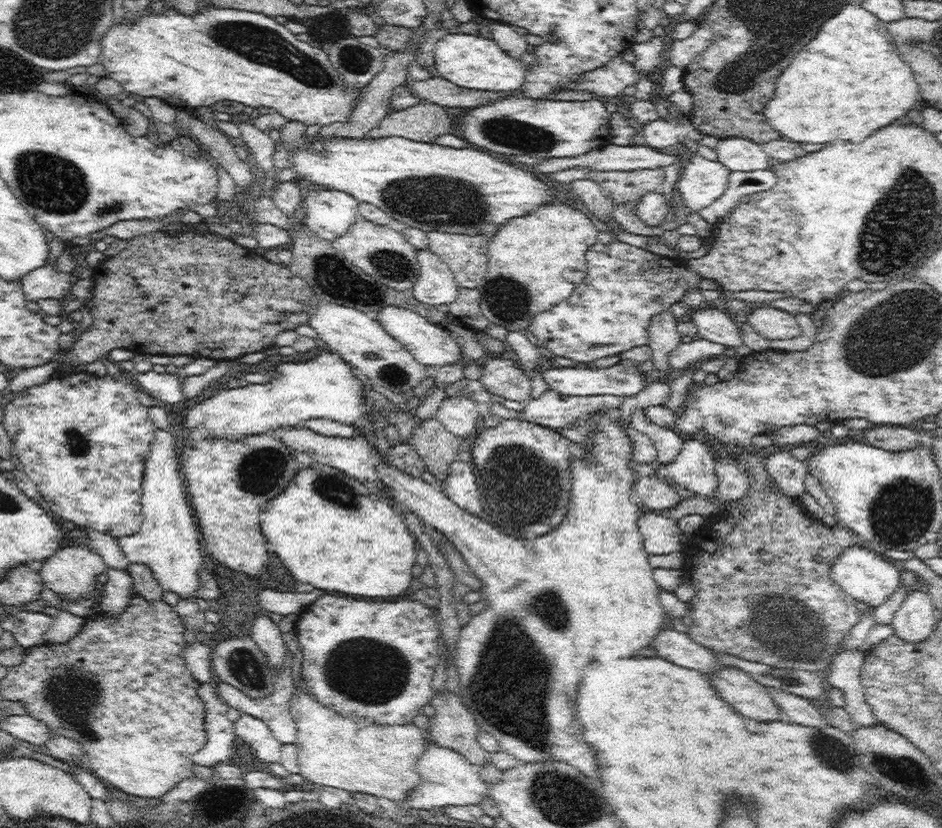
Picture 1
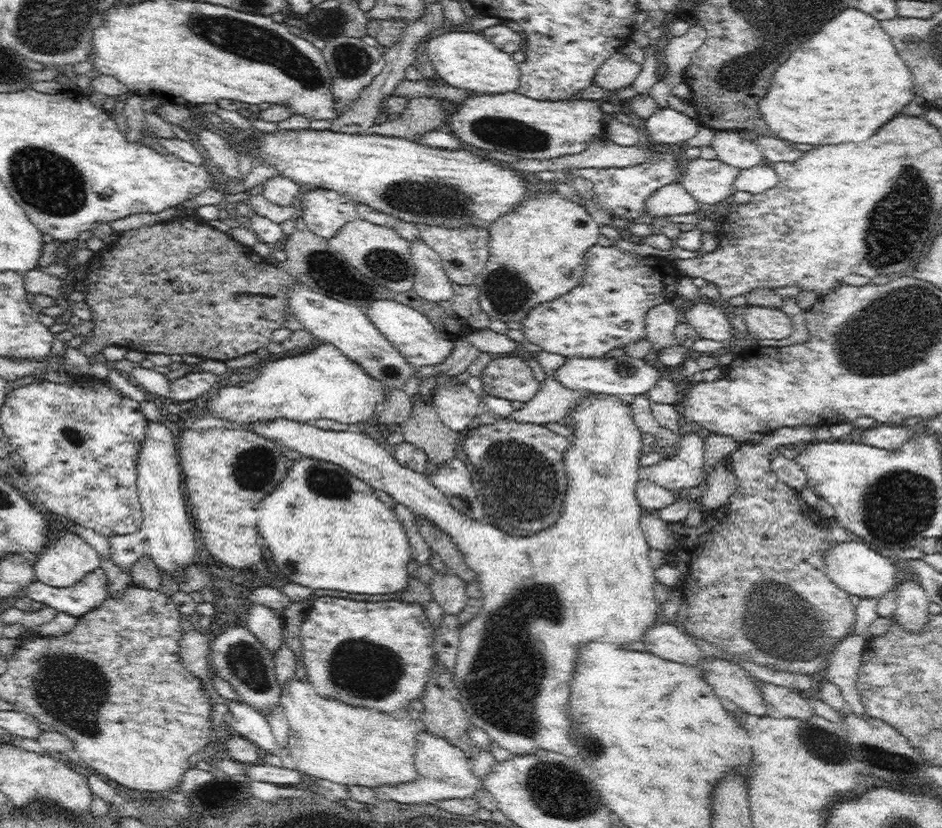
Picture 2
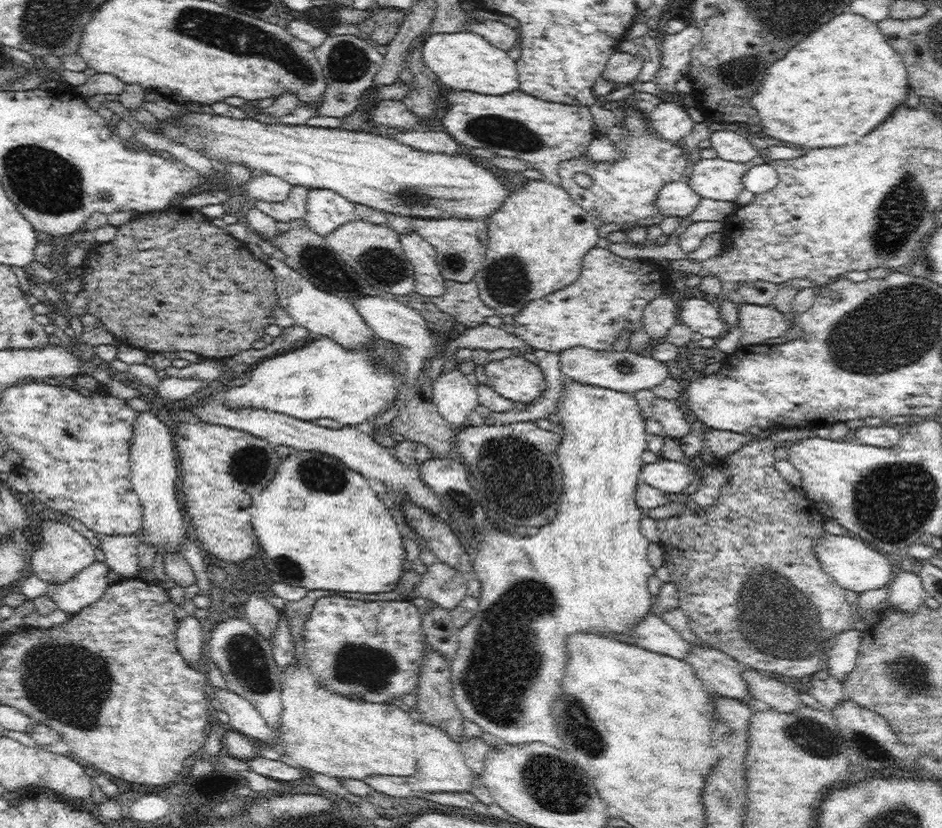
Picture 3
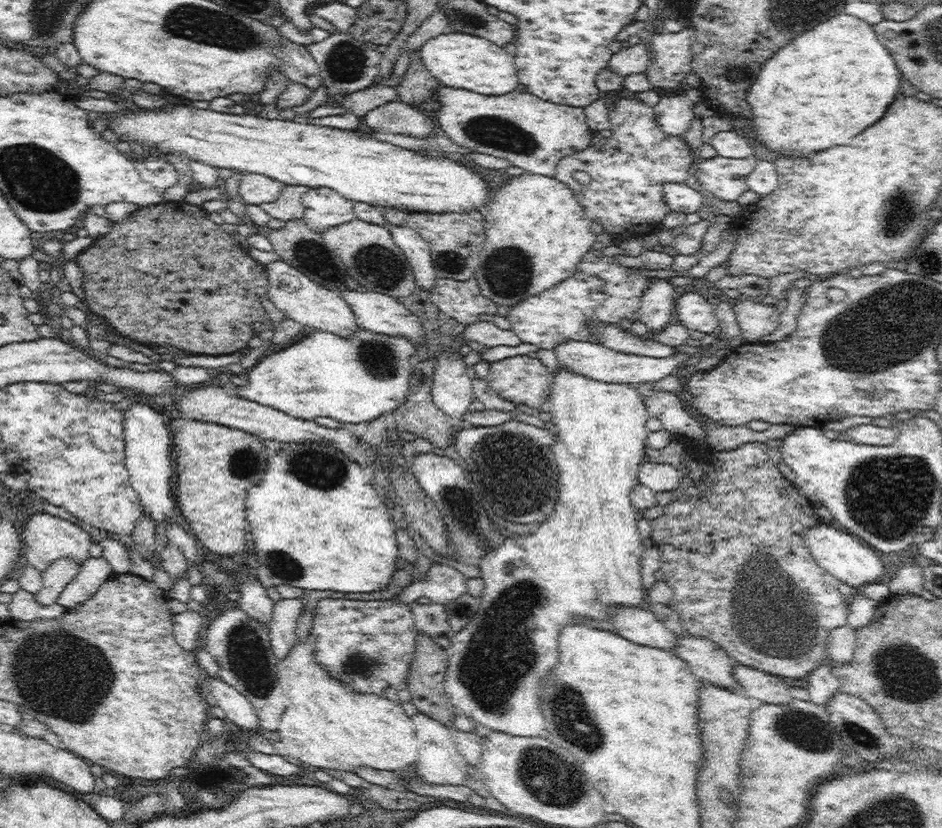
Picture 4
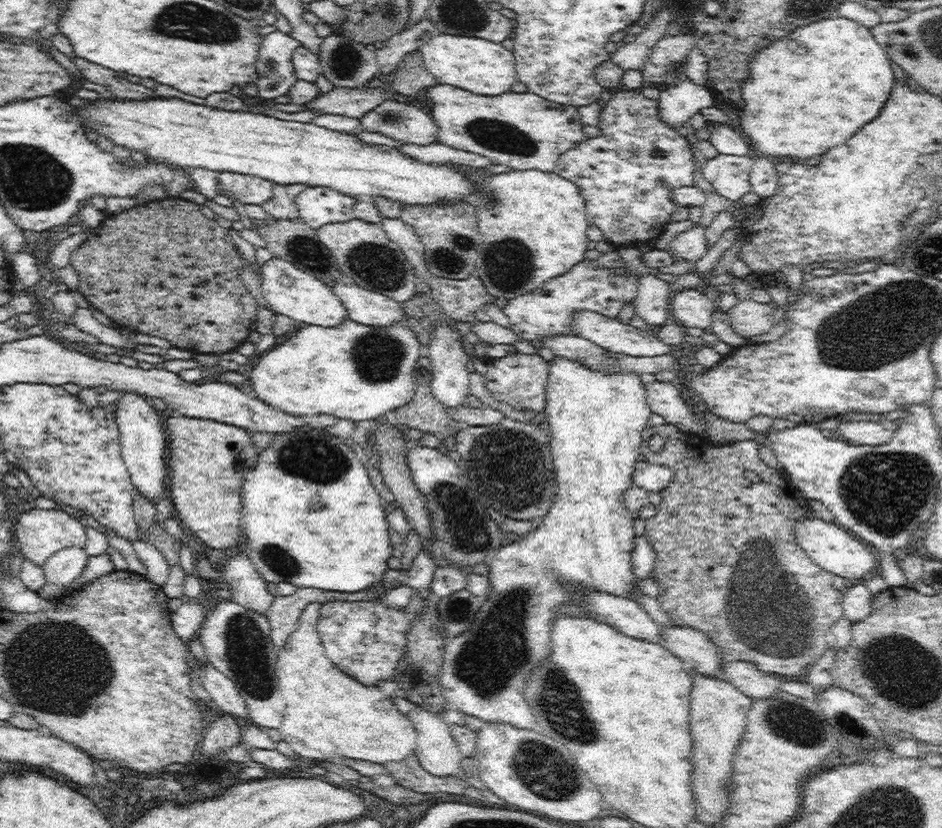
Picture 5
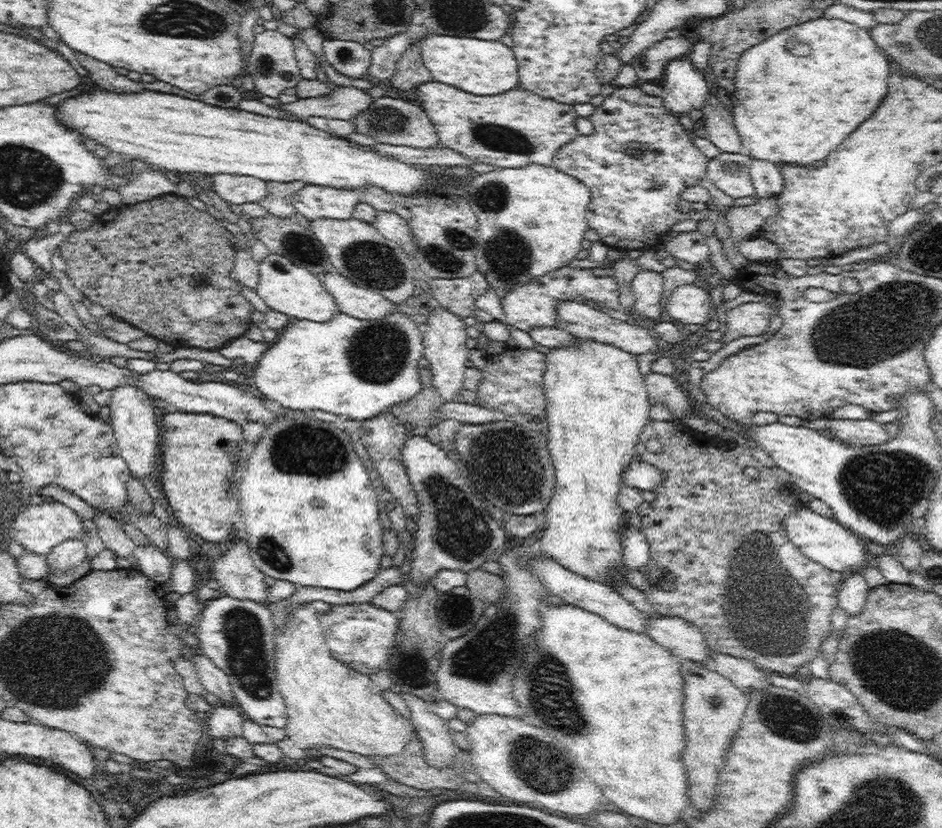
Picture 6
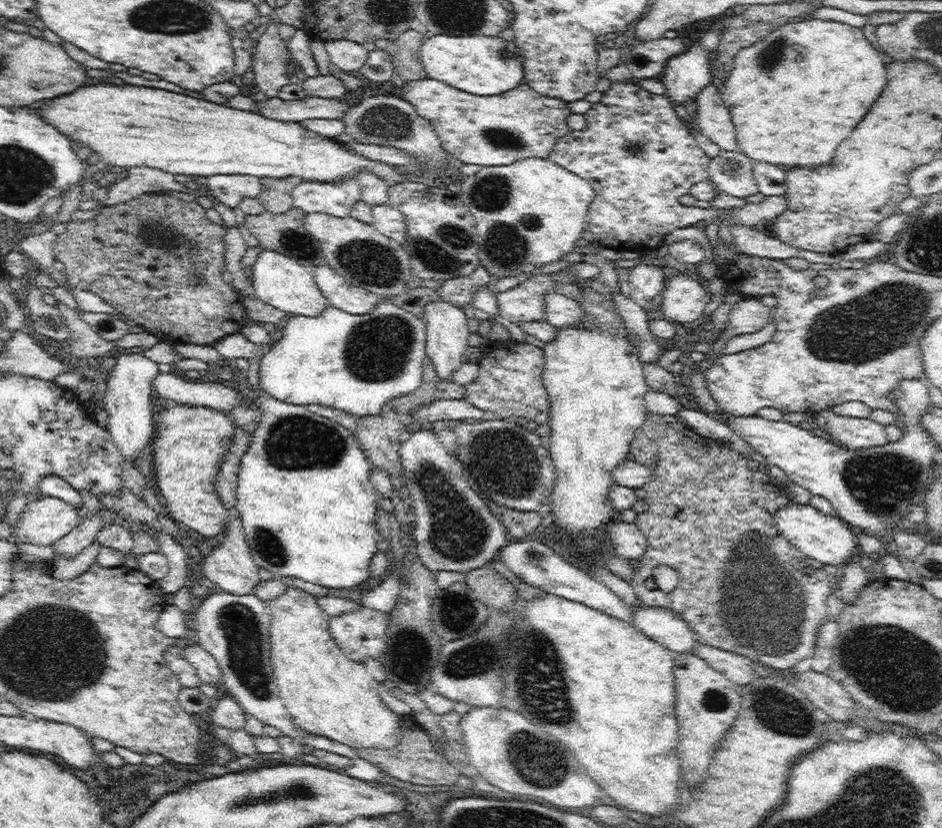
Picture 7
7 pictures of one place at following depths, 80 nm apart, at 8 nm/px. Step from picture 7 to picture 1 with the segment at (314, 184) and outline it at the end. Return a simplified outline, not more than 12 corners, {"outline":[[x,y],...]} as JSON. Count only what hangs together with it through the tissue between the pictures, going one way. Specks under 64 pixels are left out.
{"outline":[[311,190],[302,223],[332,242],[361,219],[359,201]]}

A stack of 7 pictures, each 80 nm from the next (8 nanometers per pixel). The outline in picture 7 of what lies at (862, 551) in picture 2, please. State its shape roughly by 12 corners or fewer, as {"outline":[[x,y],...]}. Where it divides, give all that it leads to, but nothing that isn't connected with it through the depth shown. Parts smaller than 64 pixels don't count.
{"outline":[[810,504],[778,509],[780,535],[820,564],[857,559],[857,531]]}

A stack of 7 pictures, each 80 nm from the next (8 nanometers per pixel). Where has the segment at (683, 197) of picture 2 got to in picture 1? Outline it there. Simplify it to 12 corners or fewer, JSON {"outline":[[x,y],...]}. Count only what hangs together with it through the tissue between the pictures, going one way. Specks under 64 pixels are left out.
{"outline":[[652,191],[634,211],[648,226],[662,224],[668,208],[681,206],[678,191],[670,199]]}

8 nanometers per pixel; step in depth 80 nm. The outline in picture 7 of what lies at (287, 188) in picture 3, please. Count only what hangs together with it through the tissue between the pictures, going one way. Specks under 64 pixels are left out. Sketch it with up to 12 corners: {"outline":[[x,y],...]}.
{"outline":[[207,176],[206,194],[232,209],[256,198],[261,179]]}

